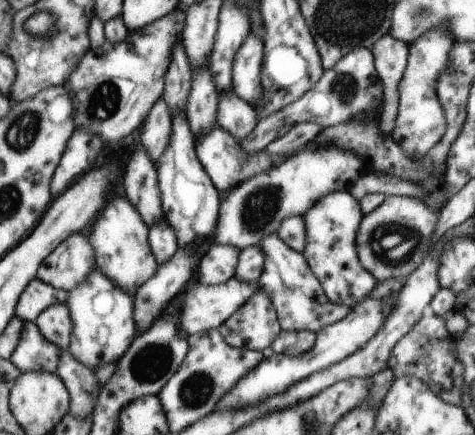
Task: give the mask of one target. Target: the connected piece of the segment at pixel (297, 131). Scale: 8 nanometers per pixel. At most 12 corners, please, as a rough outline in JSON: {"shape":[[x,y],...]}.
{"shape":[[317,123],[293,124],[266,150],[291,154],[312,142],[323,128]]}

